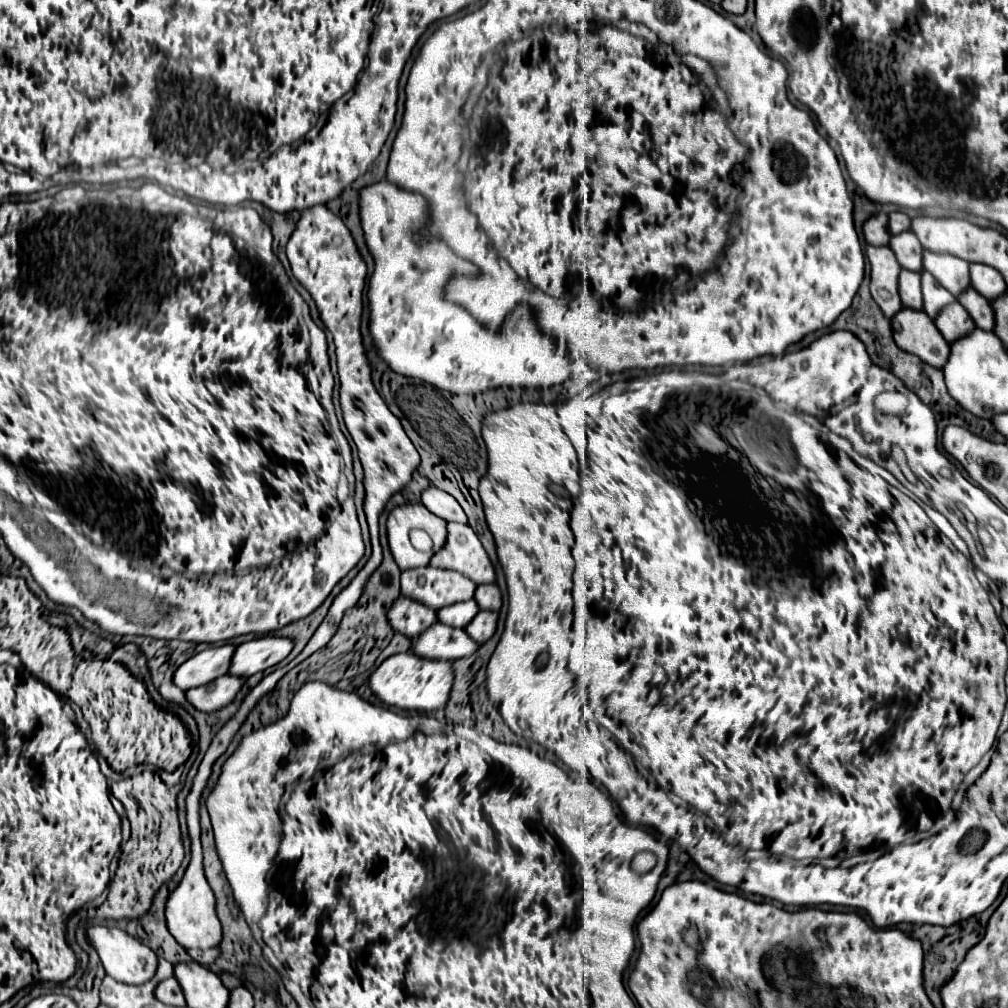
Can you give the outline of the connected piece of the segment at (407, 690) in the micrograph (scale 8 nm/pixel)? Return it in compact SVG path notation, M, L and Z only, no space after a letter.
M395 654L389 656L369 678L369 686L379 696L379 700L387 706L397 706L403 710L417 712L435 712L449 702L451 686L453 686L453 670L447 660L427 660L417 654Z

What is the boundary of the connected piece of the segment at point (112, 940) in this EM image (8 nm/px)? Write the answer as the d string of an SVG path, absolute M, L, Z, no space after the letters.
M93 926L87 930L87 934L89 934L91 944L97 948L97 954L101 958L101 964L105 966L105 972L111 978L115 978L117 982L123 982L123 984L143 984L153 978L155 966L157 966L157 954L149 946L137 942L135 938L131 938L129 934L125 934L119 928Z

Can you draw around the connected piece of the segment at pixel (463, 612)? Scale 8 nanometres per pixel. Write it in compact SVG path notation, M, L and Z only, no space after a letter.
M467 600L467 602L457 602L455 606L447 606L443 610L437 612L439 622L447 624L447 626L455 626L455 628L465 628L467 622L471 622L471 618L475 618L475 614L479 612L479 606L475 600Z

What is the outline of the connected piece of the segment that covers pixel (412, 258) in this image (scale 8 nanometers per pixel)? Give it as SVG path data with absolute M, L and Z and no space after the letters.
M383 180L379 184L361 190L359 204L361 204L361 222L365 230L365 240L375 258L375 272L369 284L369 304L371 304L369 330L379 350L379 356L391 366L391 370L403 376L419 378L451 394L477 394L497 386L547 388L565 382L575 373L586 372L584 360L571 360L563 342L547 338L545 334L539 332L531 316L531 310L527 306L519 306L519 310L511 314L503 334L499 332L491 334L465 308L443 300L443 286L455 272L475 274L477 268L457 258L439 240L431 240L423 246L417 246L413 242L413 232L423 228L427 222L427 202L421 194L401 190L399 186Z

